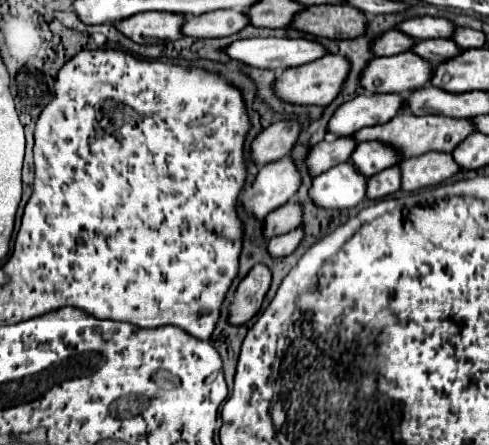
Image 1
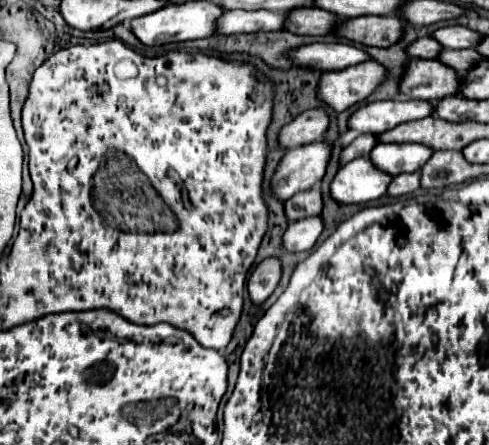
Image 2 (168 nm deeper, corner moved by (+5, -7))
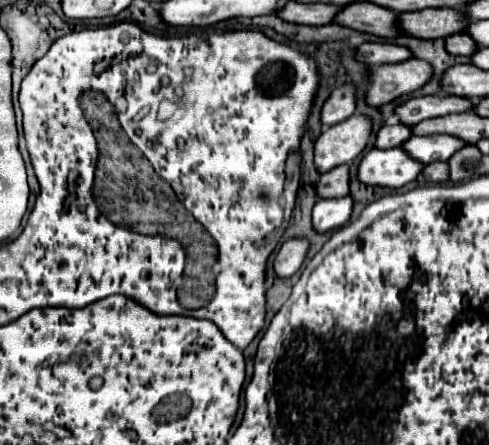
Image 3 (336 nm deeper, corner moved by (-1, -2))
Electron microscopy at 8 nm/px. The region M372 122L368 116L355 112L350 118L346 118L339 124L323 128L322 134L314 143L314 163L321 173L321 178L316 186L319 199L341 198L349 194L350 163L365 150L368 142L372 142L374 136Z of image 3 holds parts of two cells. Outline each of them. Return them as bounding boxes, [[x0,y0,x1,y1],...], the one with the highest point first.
[[314,112,373,173],[316,163,350,199]]

